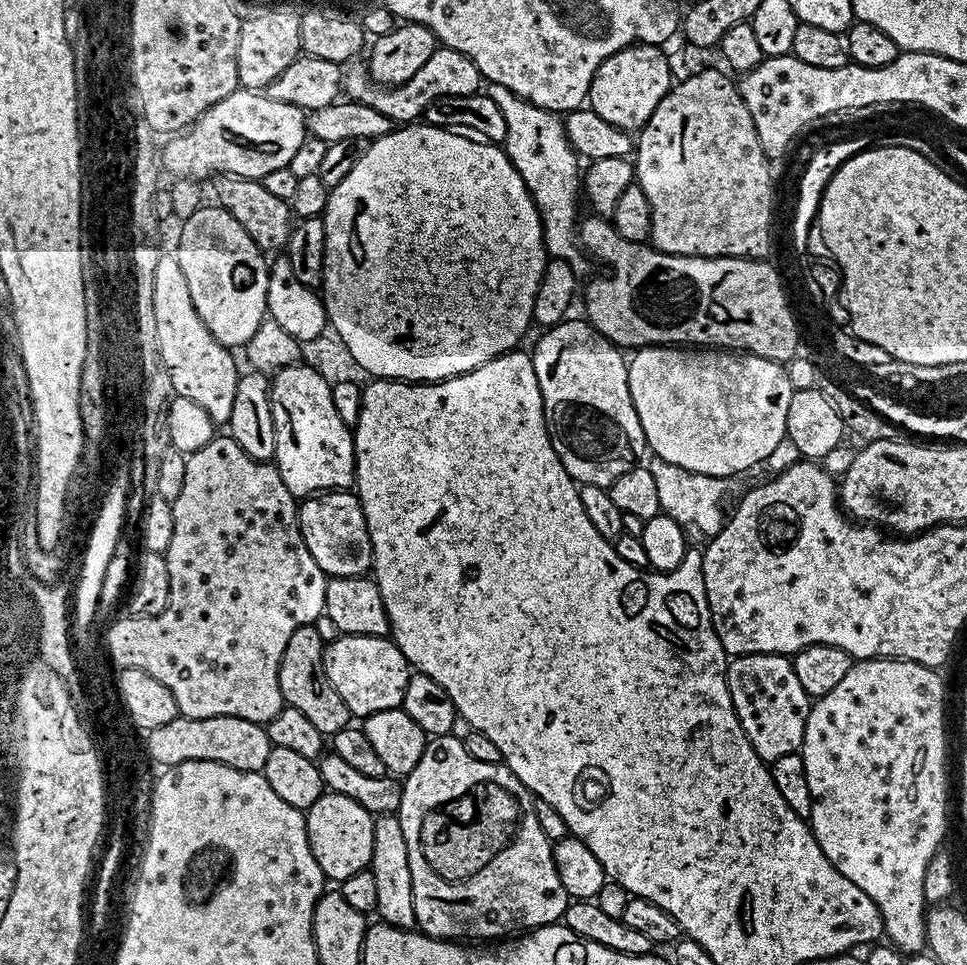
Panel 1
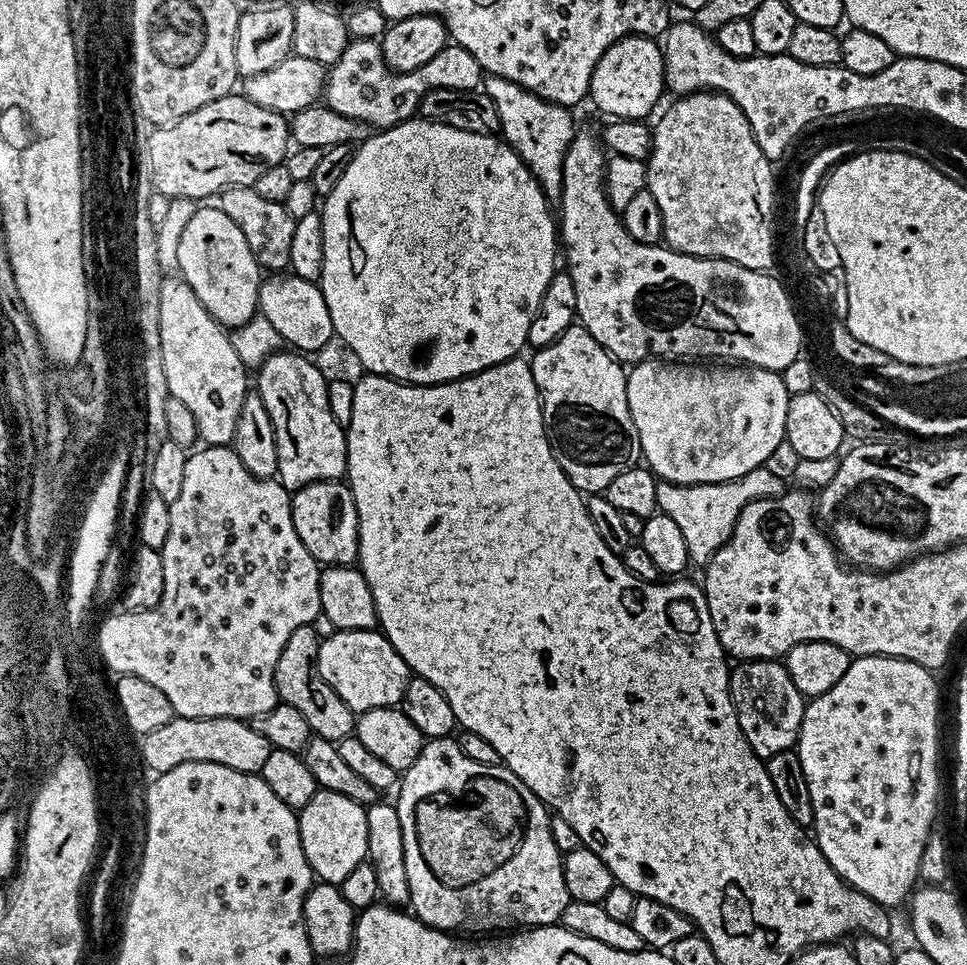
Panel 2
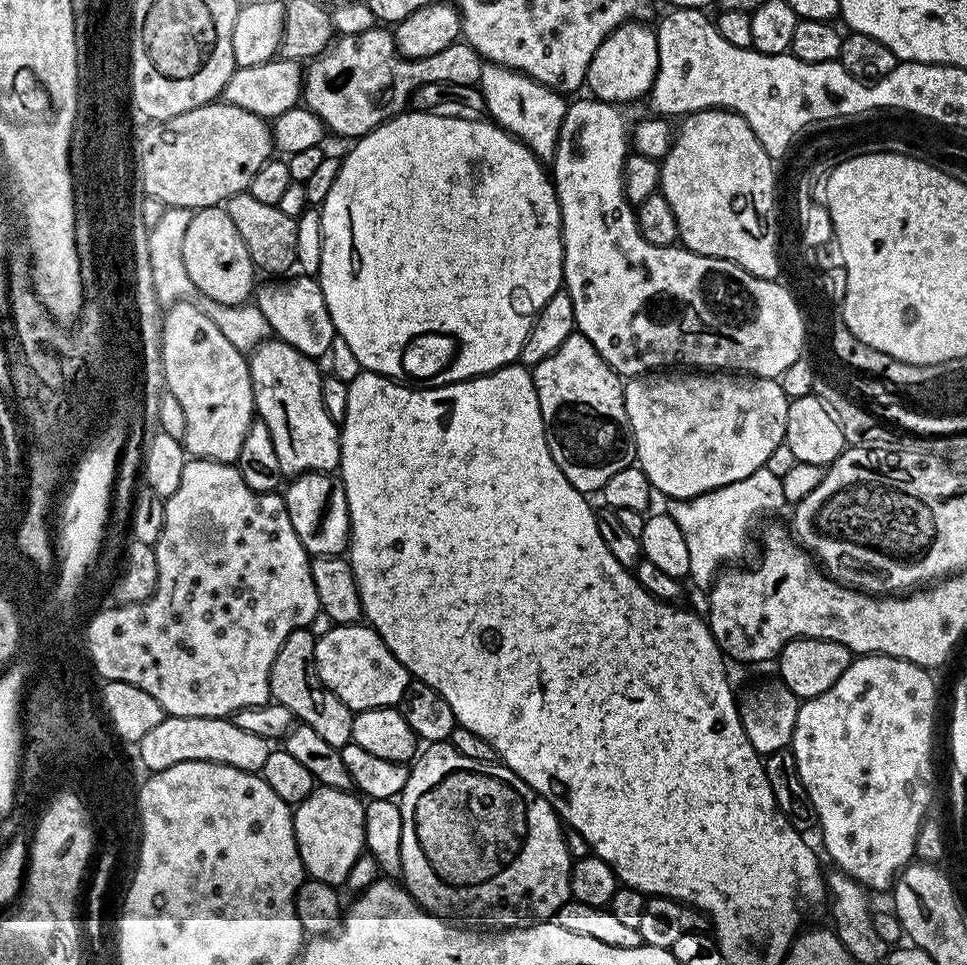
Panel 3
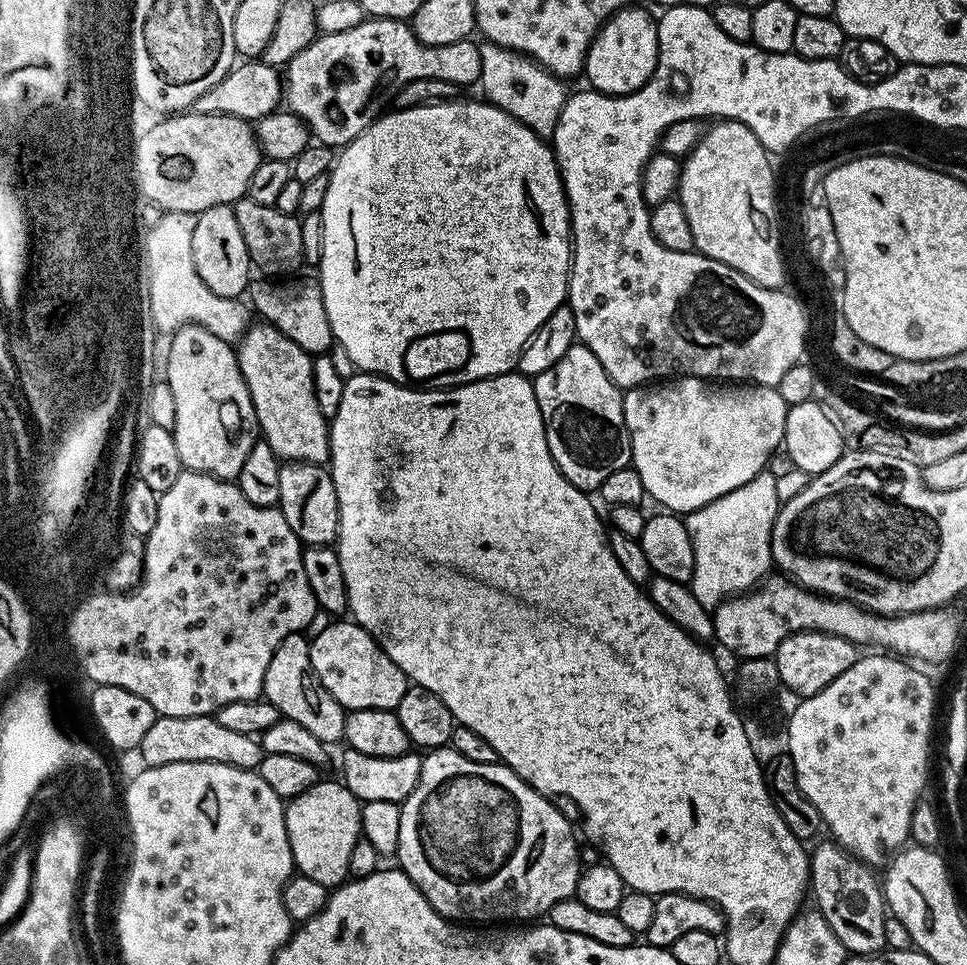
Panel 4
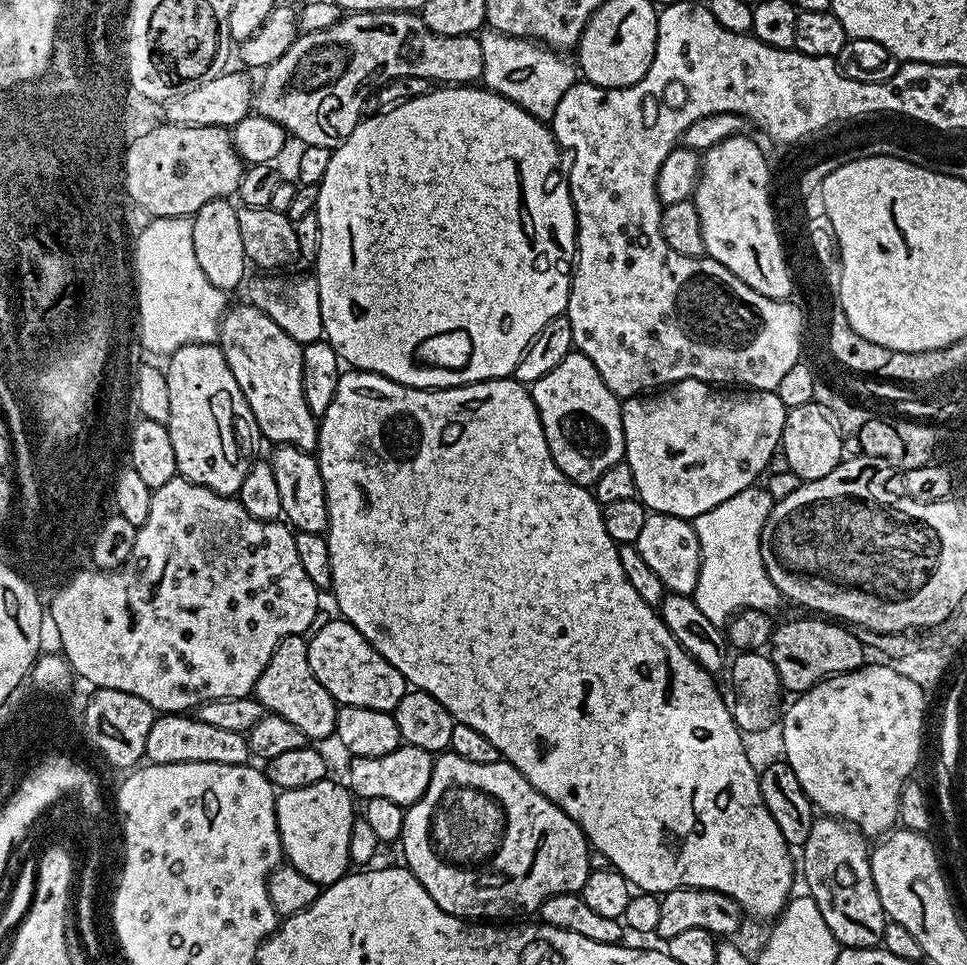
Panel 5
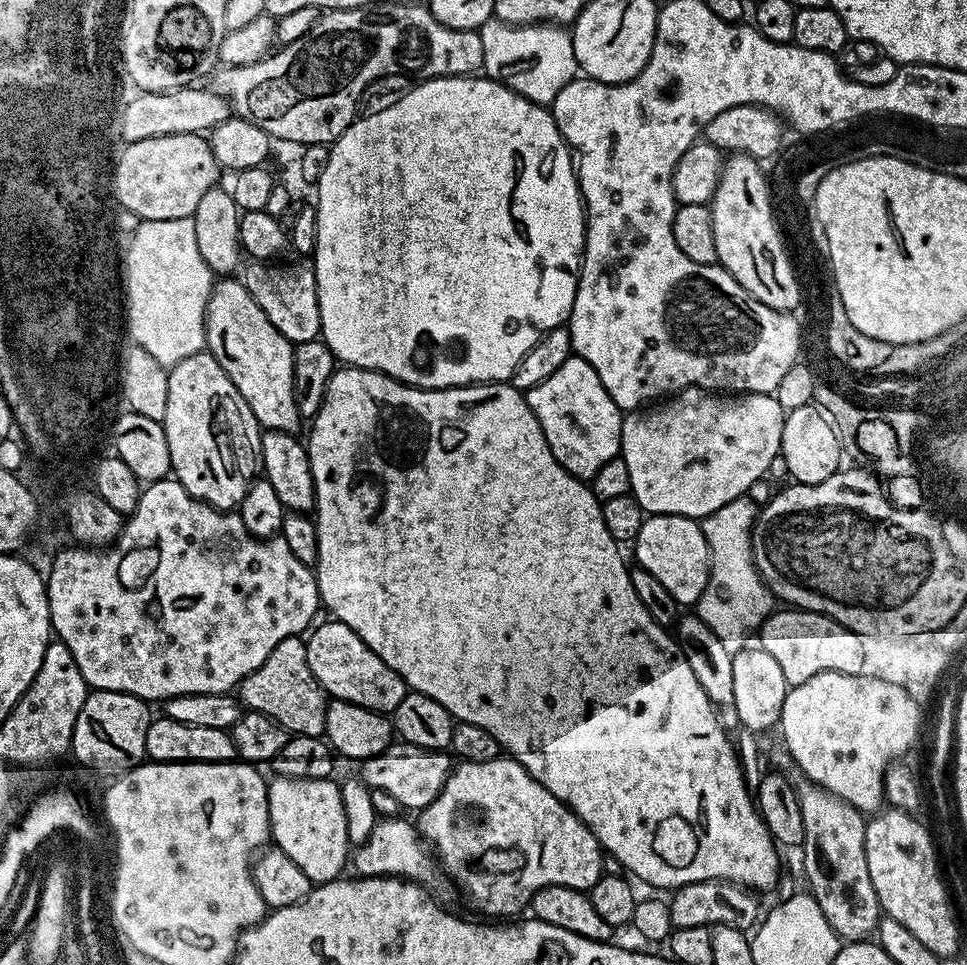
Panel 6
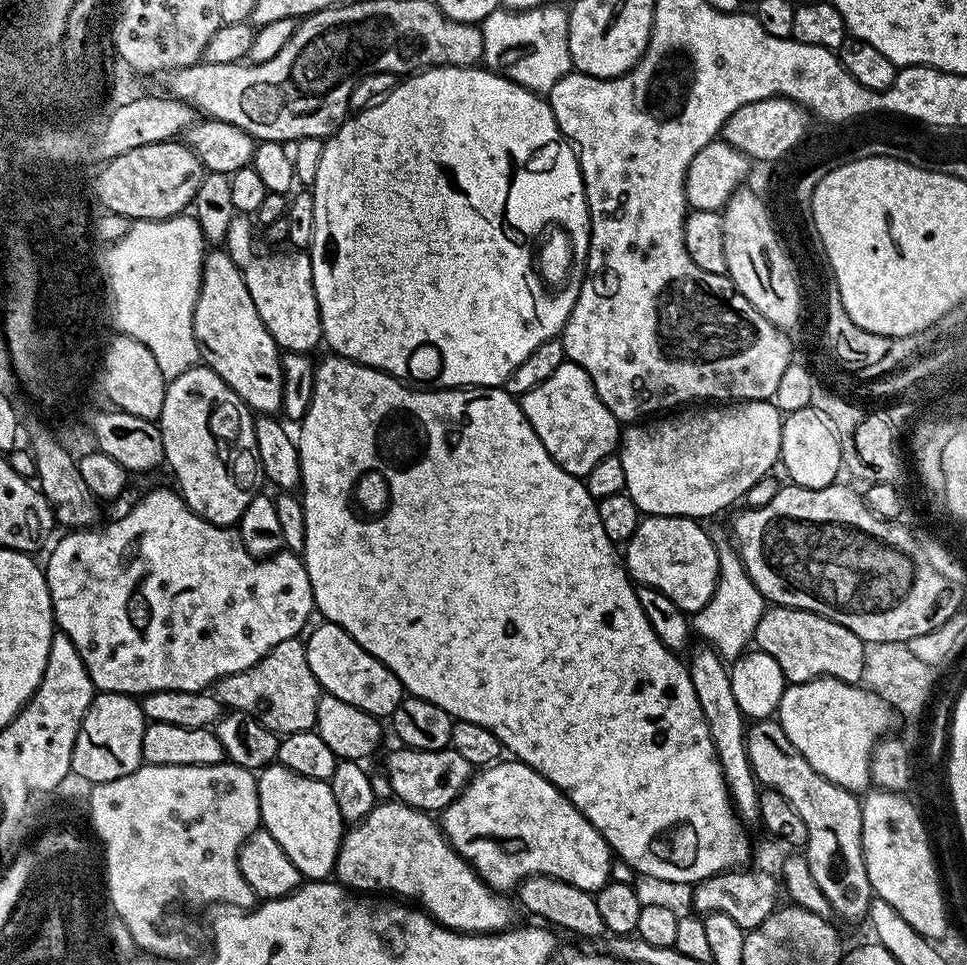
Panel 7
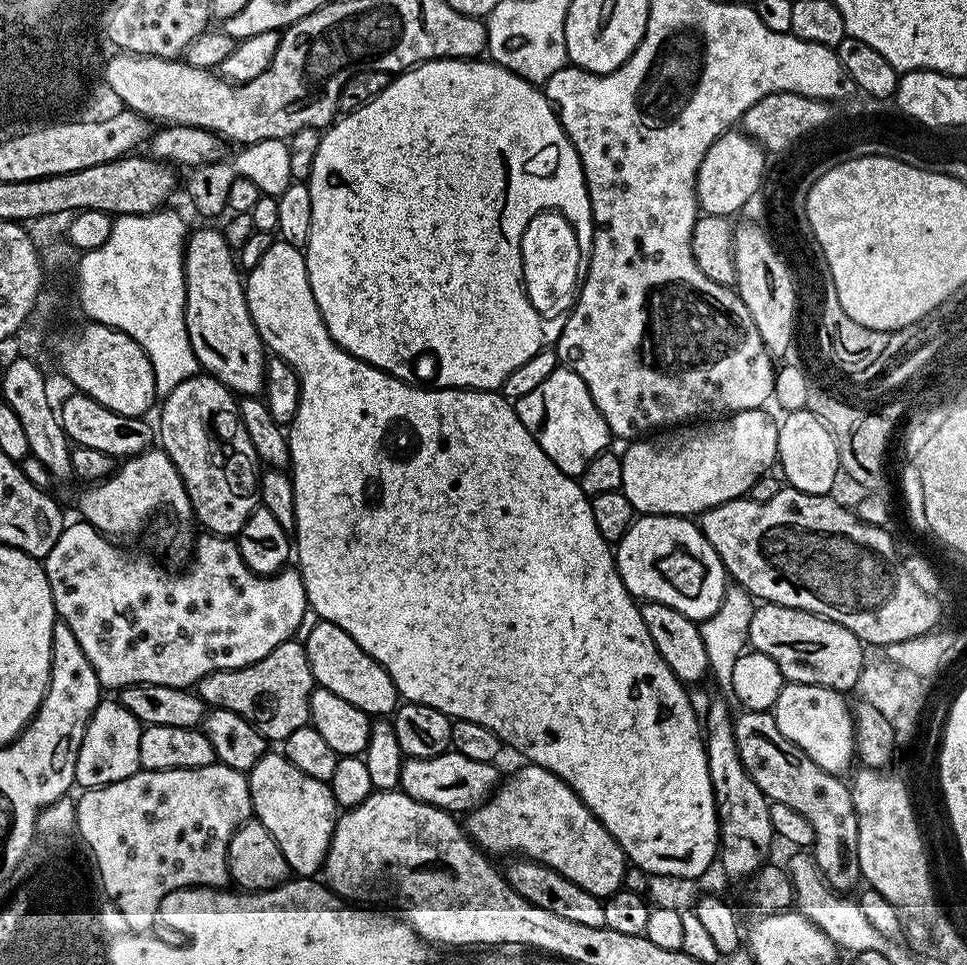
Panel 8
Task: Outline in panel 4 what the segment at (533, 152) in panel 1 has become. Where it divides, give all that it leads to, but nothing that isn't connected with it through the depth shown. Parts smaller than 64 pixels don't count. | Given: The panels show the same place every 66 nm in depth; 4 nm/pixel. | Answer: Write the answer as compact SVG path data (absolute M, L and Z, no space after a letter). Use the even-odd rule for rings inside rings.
M481 43L480 53L482 74L478 84L479 87L484 87L483 95L487 103L506 110L506 114L527 126L529 133L540 138L551 138L558 126L562 106L570 95L569 89L564 89L565 81L561 77L553 76L530 57L522 56L519 52L511 52L497 44Z

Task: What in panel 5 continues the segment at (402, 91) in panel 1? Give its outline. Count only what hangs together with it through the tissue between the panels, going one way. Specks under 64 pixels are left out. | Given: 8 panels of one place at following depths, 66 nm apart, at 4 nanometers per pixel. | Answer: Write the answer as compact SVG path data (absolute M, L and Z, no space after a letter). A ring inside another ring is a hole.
M353 12L351 14L341 15L340 21L334 26L330 26L326 30L314 30L313 32L305 32L297 35L289 49L276 62L263 69L264 76L254 88L254 112L257 116L265 116L274 122L278 122L278 126L282 126L285 133L289 137L292 136L296 140L301 140L304 146L322 146L335 150L342 142L346 142L346 138L350 138L353 130L360 125L362 117L365 115L364 103L369 103L370 97L375 89L381 84L390 82L394 78L402 78L403 76L413 76L414 78L426 78L440 86L472 86L483 77L484 63L482 62L482 46L480 45L479 35L471 36L443 36L442 34L434 34L426 26L423 15L416 12Z

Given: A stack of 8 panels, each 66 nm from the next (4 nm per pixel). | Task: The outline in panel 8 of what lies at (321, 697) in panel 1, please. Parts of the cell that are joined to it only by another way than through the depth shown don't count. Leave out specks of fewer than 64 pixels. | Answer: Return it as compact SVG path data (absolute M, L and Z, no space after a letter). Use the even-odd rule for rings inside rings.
M293 638L274 646L258 662L206 674L206 678L194 685L194 691L209 709L234 710L234 714L246 718L270 742L283 742L294 730L309 723L313 687L308 652L303 643Z

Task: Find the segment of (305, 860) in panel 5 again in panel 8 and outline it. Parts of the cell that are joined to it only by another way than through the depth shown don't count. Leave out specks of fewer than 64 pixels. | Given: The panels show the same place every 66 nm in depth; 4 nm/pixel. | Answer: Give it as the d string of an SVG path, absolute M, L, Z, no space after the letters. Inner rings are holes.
M269 750L262 759L247 773L250 786L250 802L252 803L252 816L259 820L266 830L278 842L282 854L286 858L289 869L297 877L312 878L324 867L324 859L330 846L330 838L334 834L338 805L331 787L318 778L310 778L310 774L302 774L294 762L290 762L279 751Z

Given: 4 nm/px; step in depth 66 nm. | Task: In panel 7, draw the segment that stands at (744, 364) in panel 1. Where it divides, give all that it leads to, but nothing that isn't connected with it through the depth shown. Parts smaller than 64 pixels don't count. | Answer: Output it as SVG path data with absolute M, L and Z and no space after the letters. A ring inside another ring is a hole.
M772 400L720 402L715 406L693 408L696 408L693 412L680 410L651 422L633 423L623 429L618 455L622 470L626 470L624 491L634 498L641 513L689 518L712 516L730 507L739 496L746 495L775 464L777 467L784 421L780 409Z

